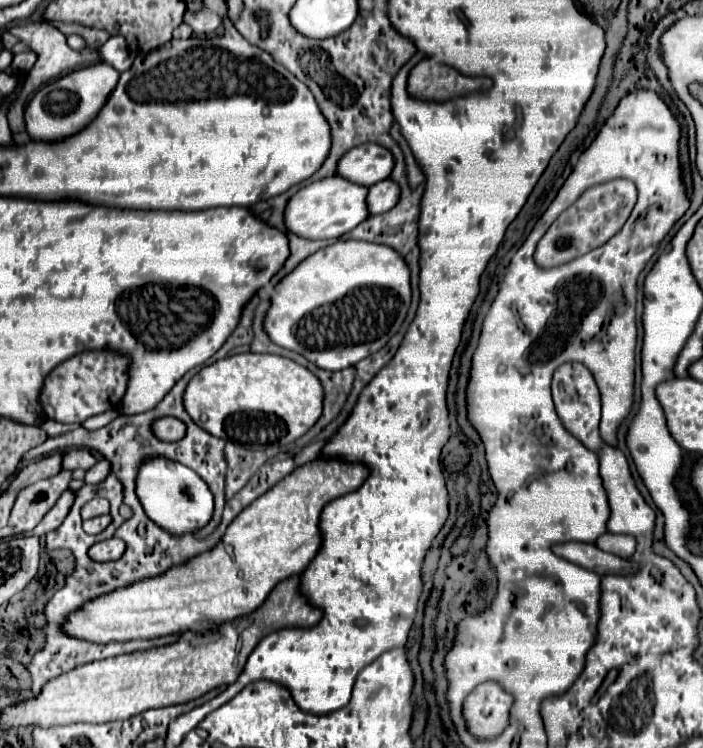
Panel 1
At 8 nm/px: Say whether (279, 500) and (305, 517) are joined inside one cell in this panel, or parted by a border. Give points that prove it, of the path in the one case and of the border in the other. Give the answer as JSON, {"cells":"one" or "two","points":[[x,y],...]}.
{"cells":"one","points":[[292,509]]}

